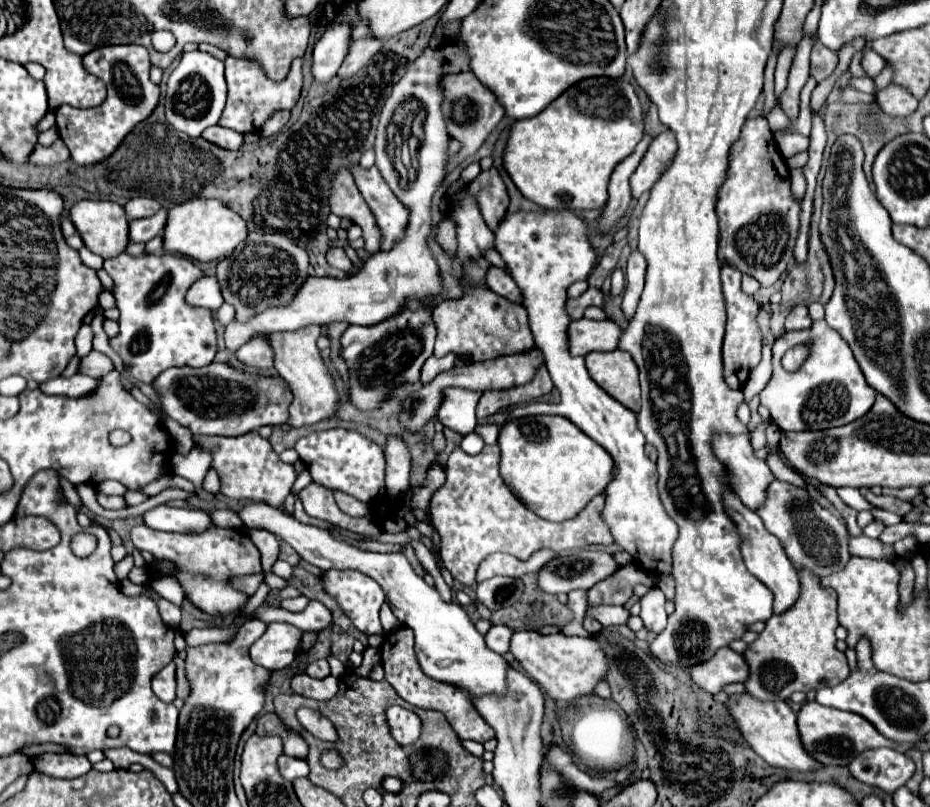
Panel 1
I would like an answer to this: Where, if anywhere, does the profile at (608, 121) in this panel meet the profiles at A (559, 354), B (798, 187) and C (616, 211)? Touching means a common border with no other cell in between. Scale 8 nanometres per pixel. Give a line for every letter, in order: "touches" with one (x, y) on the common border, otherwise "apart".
A: touches (562, 210)
B: apart
C: touches (614, 169)

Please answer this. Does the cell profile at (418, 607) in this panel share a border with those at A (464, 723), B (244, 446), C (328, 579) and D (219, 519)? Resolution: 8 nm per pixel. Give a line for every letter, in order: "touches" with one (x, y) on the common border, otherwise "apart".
A: touches (425, 672)
B: touches (273, 507)
C: touches (364, 574)
D: touches (241, 519)

